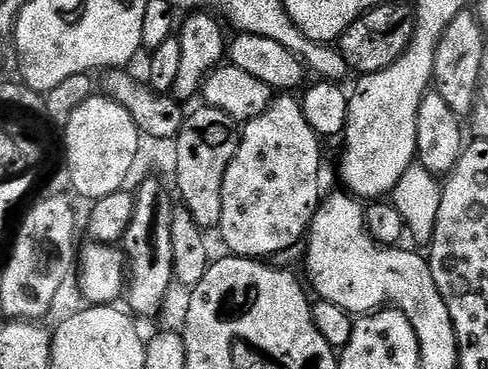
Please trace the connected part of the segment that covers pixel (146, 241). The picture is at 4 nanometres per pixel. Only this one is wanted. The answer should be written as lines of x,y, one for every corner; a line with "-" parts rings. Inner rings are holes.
146,179
134,192
132,222
128,222
124,241
124,263
128,269
128,296
131,313
150,318
163,306
170,281
174,279
172,264
172,236
170,215
172,203
156,179
-
155,312
155,313
153,313

